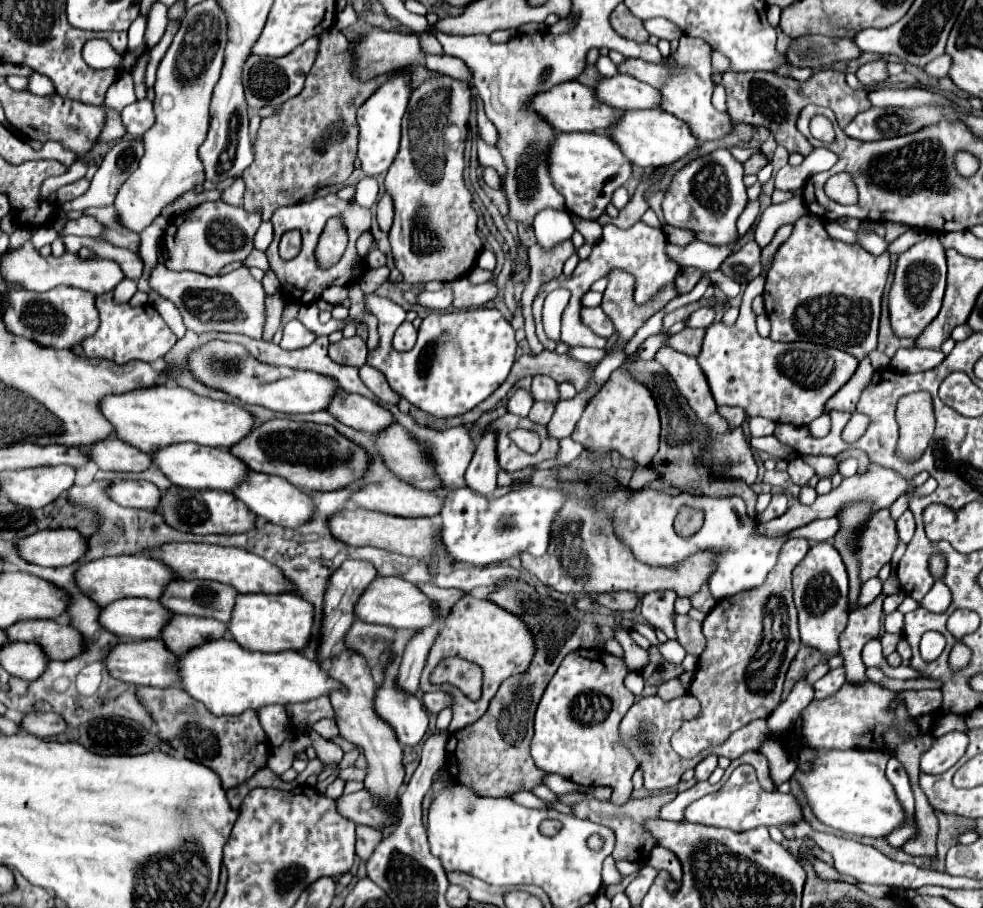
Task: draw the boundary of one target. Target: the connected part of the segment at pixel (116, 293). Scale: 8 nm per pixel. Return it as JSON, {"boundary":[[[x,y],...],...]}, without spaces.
{"boundary":[[[122,279],[122,281],[114,287],[112,297],[114,297],[114,303],[128,303],[134,293],[136,293],[136,283],[130,281],[130,279]]]}

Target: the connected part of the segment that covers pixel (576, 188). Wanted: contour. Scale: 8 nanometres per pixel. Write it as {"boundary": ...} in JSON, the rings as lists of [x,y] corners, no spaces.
{"boundary":[[[558,133],[550,149],[550,175],[572,213],[582,219],[598,219],[612,193],[630,179],[632,163],[606,133]]]}

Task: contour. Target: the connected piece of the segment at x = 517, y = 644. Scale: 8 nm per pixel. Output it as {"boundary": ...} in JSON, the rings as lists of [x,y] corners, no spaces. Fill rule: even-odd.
{"boundary":[[[464,595],[448,613],[448,617],[444,619],[444,625],[428,653],[428,661],[426,667],[422,671],[422,679],[420,679],[420,689],[422,691],[448,691],[446,687],[436,687],[430,683],[430,675],[436,669],[436,665],[446,659],[446,657],[460,657],[466,659],[470,663],[476,663],[482,667],[484,673],[484,685],[482,685],[482,699],[480,701],[470,701],[468,697],[464,697],[460,691],[448,691],[454,699],[452,703],[452,723],[448,725],[448,731],[460,731],[466,725],[476,723],[476,719],[480,719],[486,711],[488,701],[496,695],[500,683],[512,675],[522,675],[530,663],[532,663],[532,655],[536,653],[534,647],[534,639],[532,639],[532,631],[528,631],[528,627],[524,627],[522,619],[516,619],[516,615],[510,615],[510,611],[504,611],[502,607],[496,607],[496,603],[492,601],[482,601],[482,599],[474,599],[472,595]]]}

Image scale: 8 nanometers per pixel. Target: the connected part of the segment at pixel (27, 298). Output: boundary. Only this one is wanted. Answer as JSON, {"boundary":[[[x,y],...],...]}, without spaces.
{"boundary":[[[54,287],[44,293],[26,289],[10,291],[4,305],[4,323],[12,333],[22,335],[42,347],[74,349],[82,343],[82,339],[96,333],[100,319],[96,311],[96,297],[92,293],[76,287]]]}

